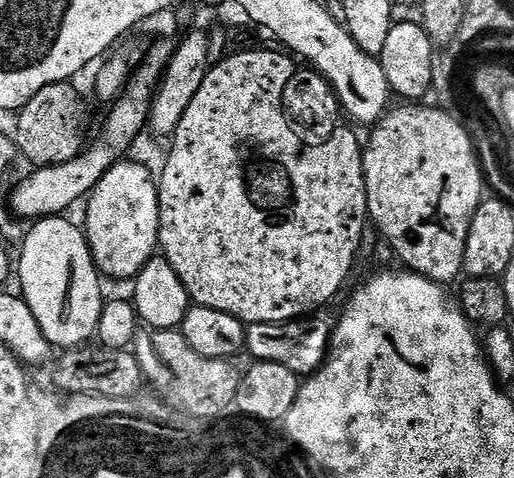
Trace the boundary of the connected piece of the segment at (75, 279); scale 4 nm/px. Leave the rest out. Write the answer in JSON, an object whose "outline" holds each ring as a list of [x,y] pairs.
{"outline":[[[62,215],[44,217],[33,222],[25,234],[16,277],[22,280],[20,296],[32,309],[40,330],[59,350],[76,349],[95,336],[104,304],[100,274],[90,254],[86,234]]]}

